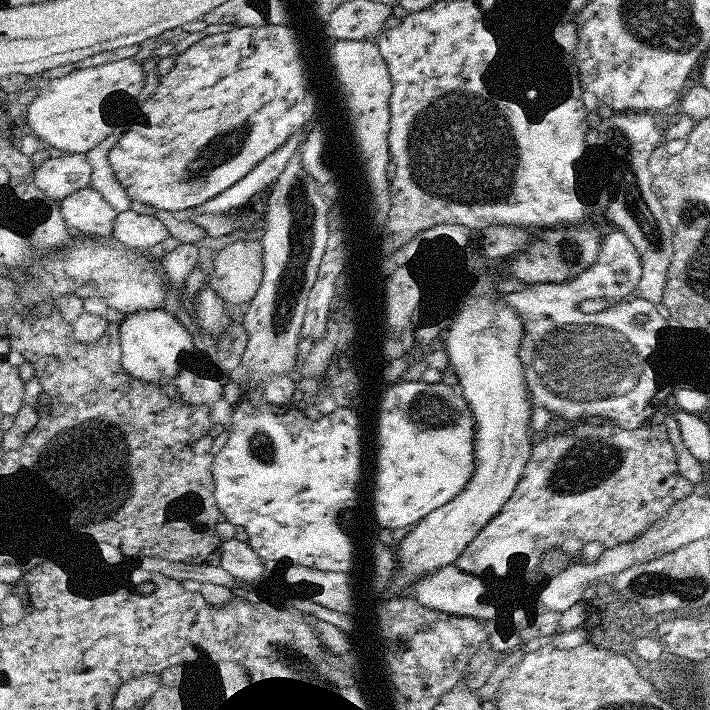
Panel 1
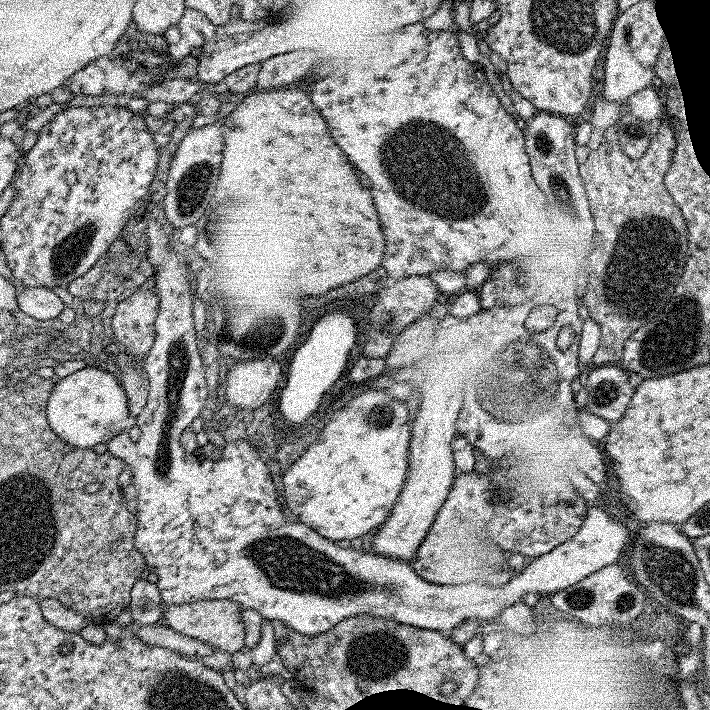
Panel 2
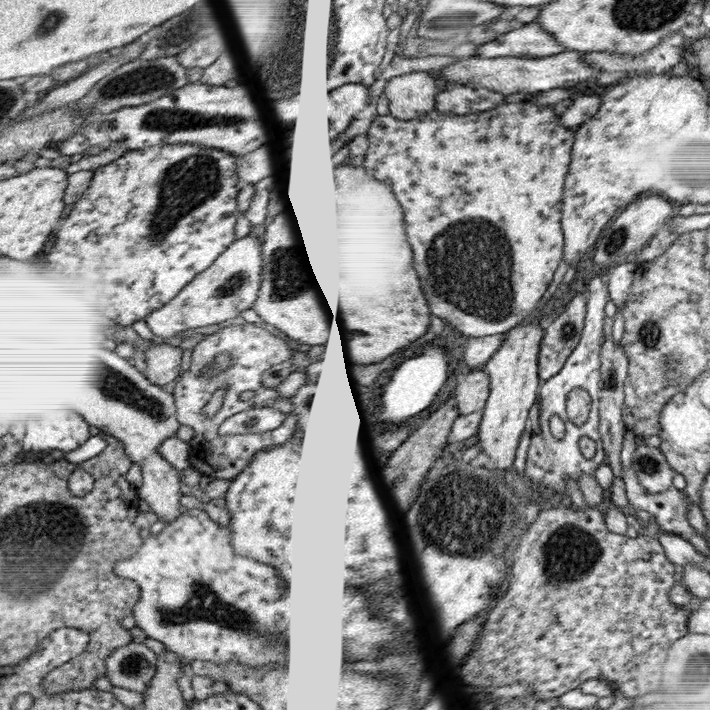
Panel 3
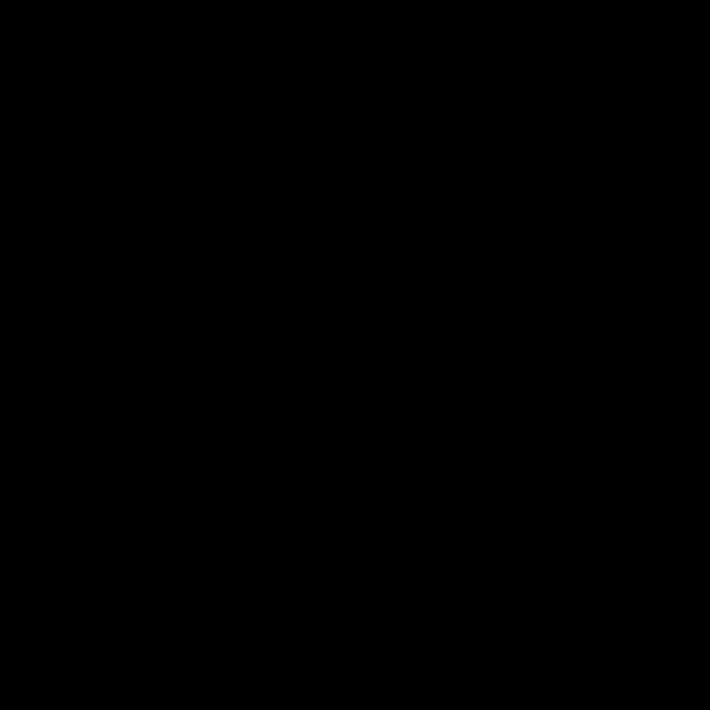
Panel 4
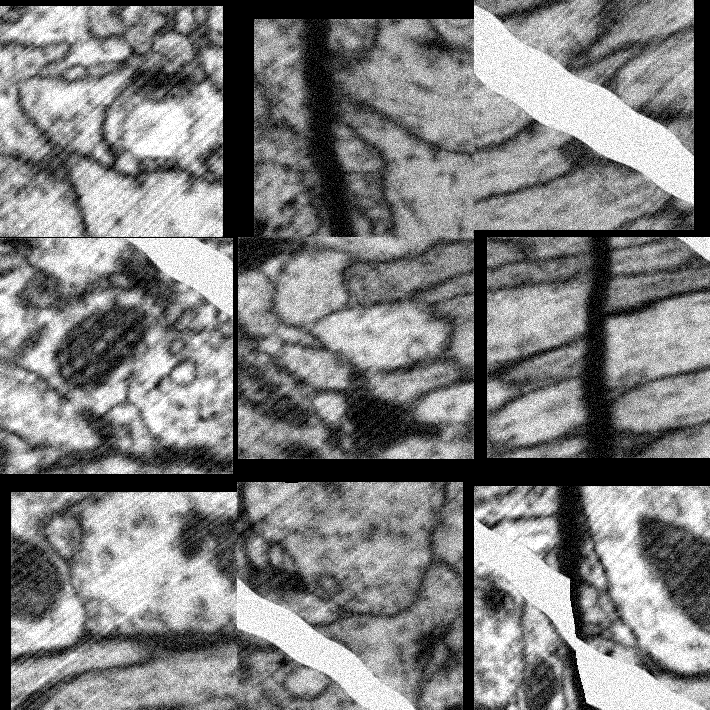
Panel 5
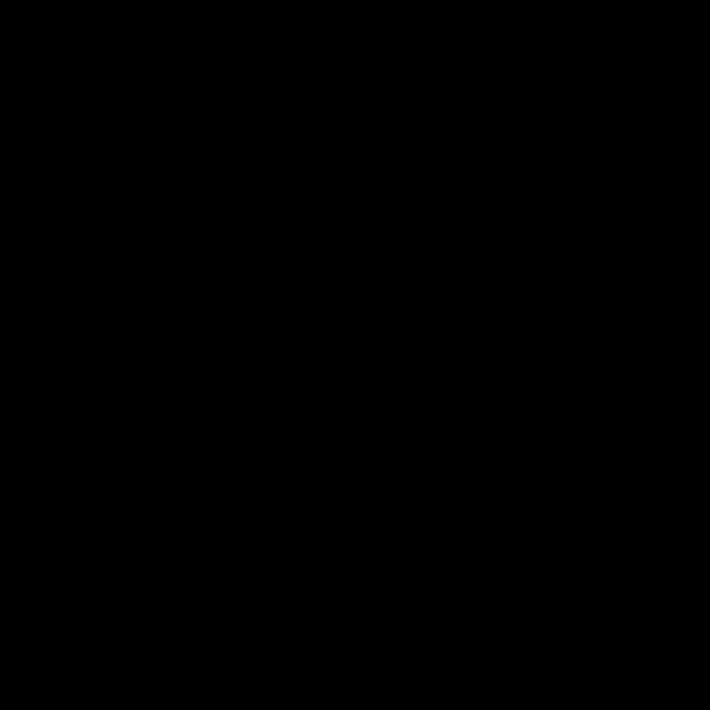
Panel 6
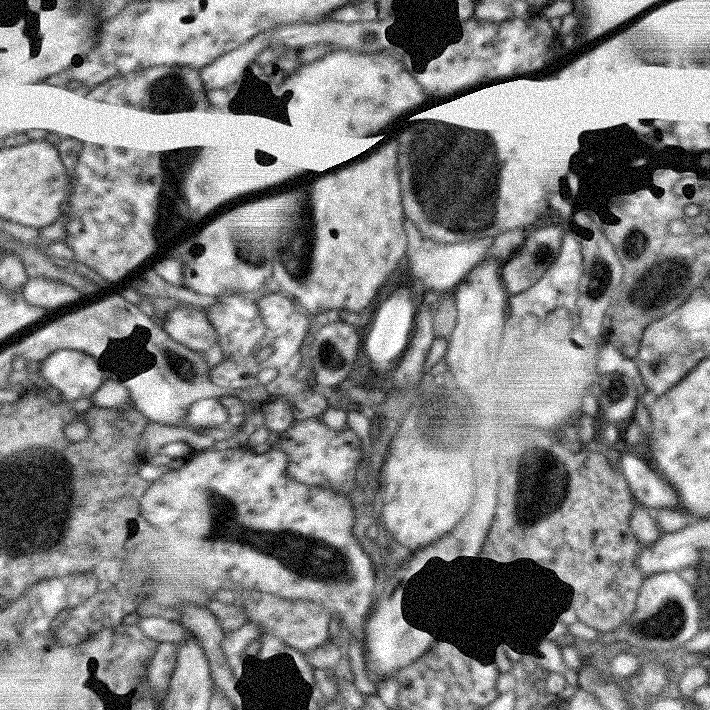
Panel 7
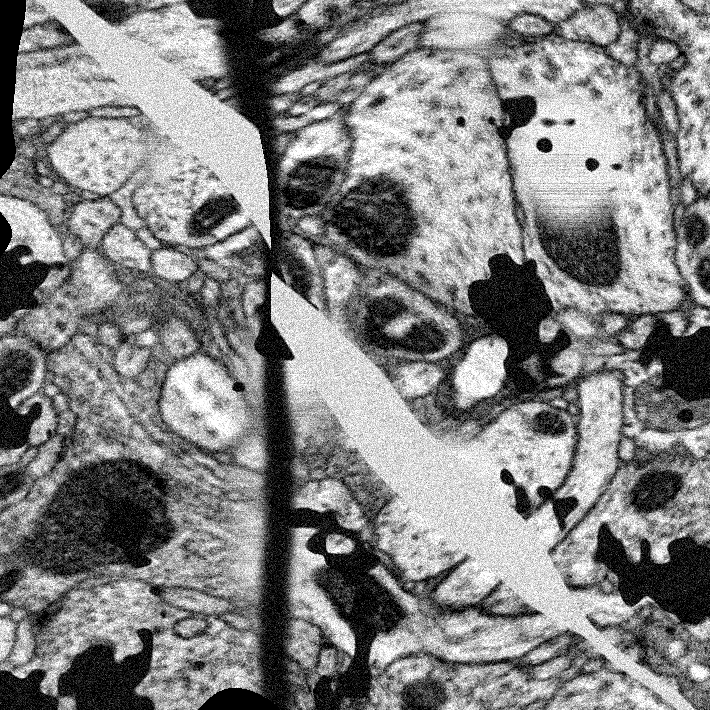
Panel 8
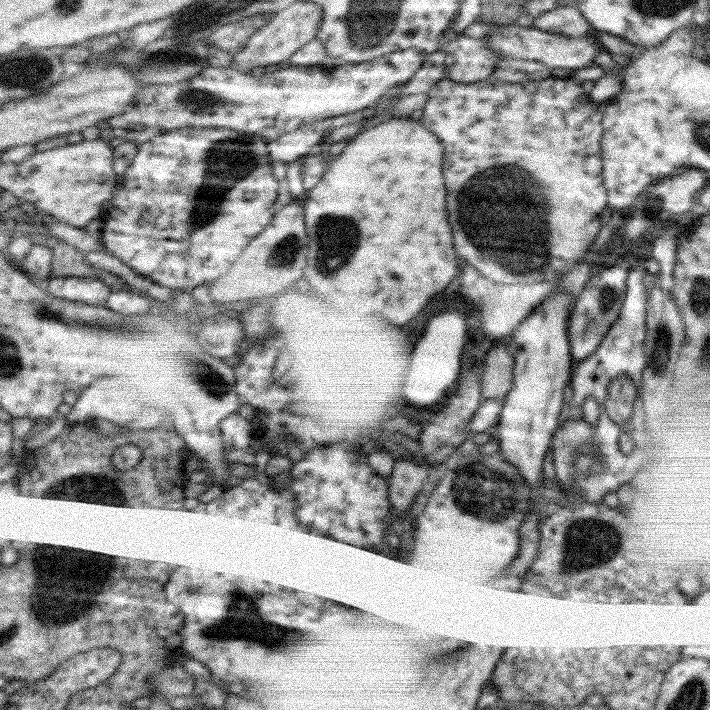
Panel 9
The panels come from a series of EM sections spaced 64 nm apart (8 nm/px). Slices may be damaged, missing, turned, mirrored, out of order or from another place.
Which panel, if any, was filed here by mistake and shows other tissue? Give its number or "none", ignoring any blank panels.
5

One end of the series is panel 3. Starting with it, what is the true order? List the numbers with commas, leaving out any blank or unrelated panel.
3, 9, 7, 1, 8, 2

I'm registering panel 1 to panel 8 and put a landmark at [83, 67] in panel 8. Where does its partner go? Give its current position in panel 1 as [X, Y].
[84, 15]

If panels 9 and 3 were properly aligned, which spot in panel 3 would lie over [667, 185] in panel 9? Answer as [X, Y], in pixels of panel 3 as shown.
[627, 218]

